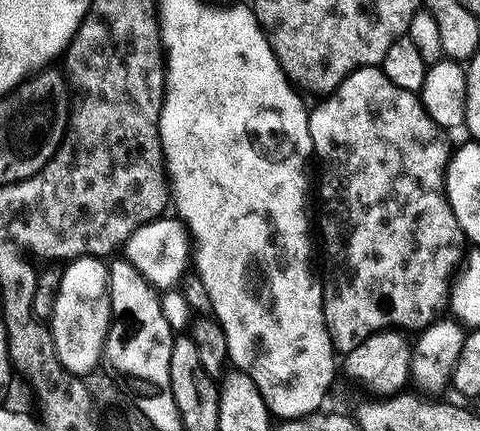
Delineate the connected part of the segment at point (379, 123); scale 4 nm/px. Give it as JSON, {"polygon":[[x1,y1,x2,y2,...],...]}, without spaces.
{"polygon":[[381,67,361,68,340,86,329,93,325,98,319,99,315,108,309,109,310,133,314,143,314,156,316,164,322,167,322,181,318,184,318,196,322,199,322,213,316,216,316,228,322,231,322,252,326,255,326,265,320,268,320,283,322,285,322,305,324,306,324,322,330,335,330,341,334,344,334,351,338,354,345,354,356,350,360,342,364,342,374,332,381,332,392,327,396,330,423,330,431,323,439,319,438,312,447,303,449,285,452,273,460,264,464,248,464,235,460,223,456,220,452,206,446,200,446,191,443,188,443,175,446,164,452,153,451,146,446,145,447,133,432,122,432,118,424,110,419,93,400,90,400,86,392,86,388,78,383,74]]}

